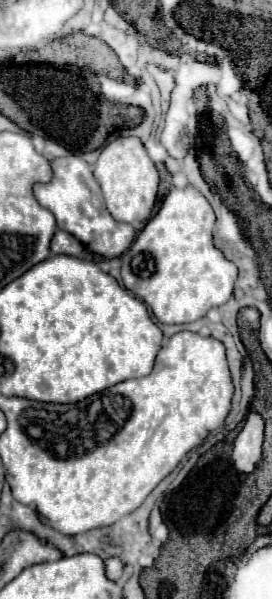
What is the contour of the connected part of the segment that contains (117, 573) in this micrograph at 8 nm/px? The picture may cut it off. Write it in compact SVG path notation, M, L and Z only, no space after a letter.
M110 557L110 559L104 559L104 567L106 567L106 575L108 579L120 583L124 579L124 565L118 557Z

